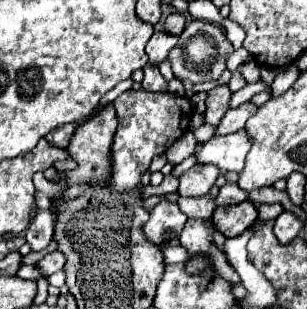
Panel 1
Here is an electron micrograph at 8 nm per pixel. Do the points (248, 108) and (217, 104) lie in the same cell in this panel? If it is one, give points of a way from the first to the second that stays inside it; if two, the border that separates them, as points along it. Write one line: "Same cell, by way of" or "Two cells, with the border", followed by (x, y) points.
Two cells, with the border (215, 129), (220, 125), (220, 122), (222, 121), (224, 114), (226, 114), (226, 112), (231, 107)

